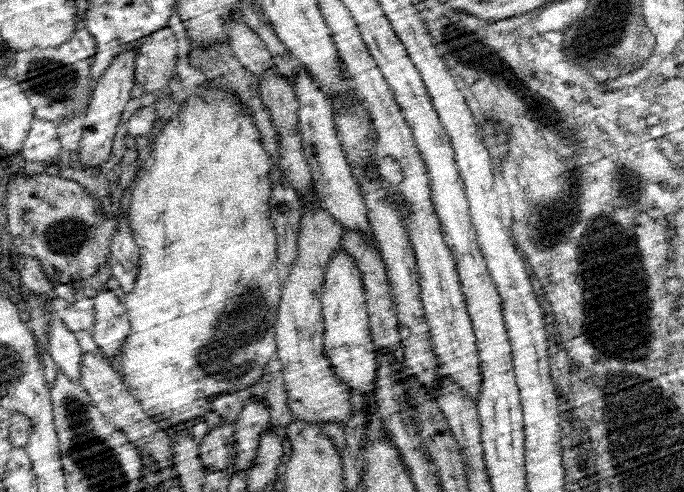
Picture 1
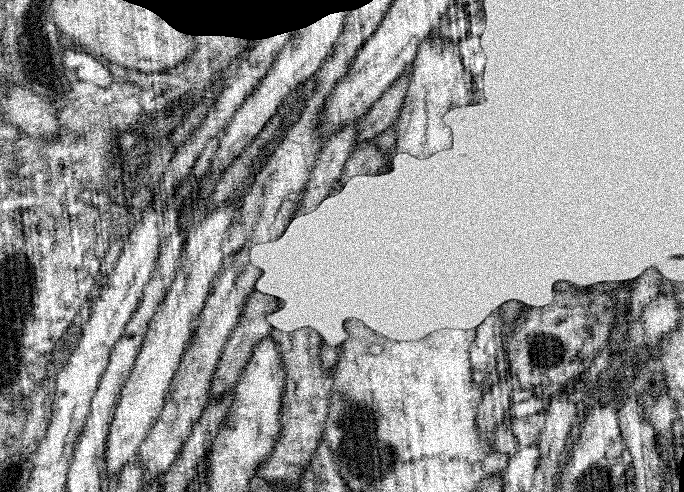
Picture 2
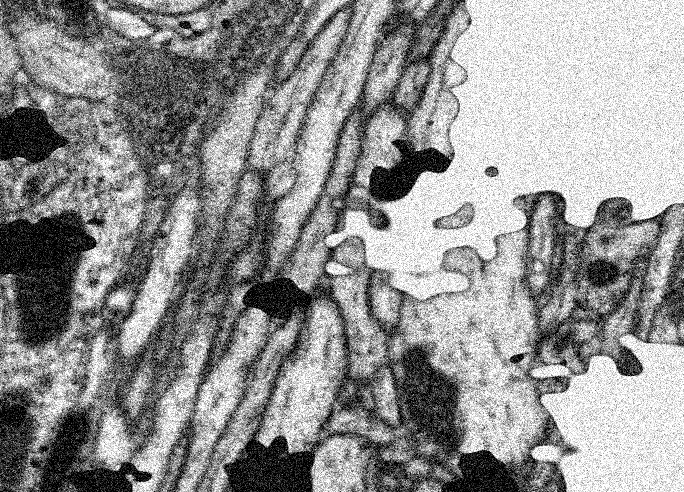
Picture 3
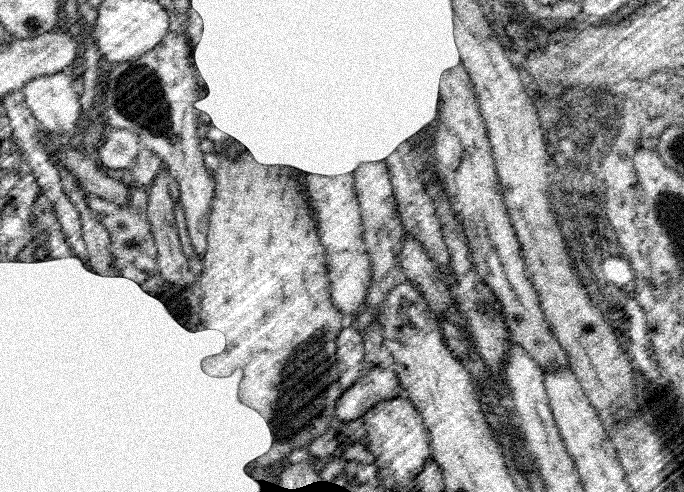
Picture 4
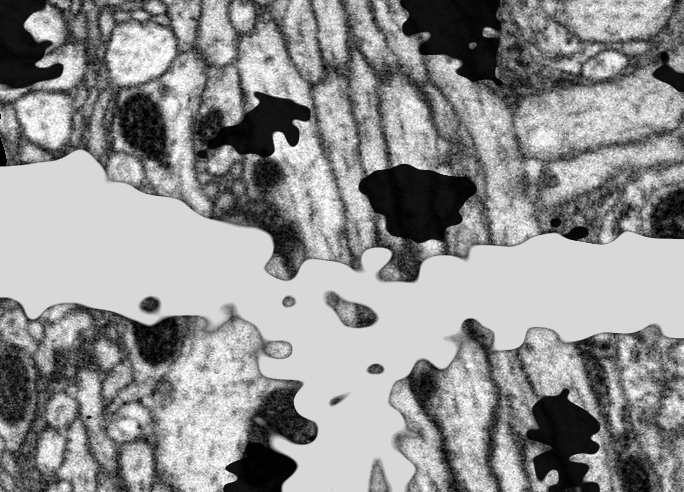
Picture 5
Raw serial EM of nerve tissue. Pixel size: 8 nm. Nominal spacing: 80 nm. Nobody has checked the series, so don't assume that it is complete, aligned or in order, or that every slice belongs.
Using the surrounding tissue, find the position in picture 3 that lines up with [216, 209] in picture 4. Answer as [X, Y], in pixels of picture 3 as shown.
[519, 237]

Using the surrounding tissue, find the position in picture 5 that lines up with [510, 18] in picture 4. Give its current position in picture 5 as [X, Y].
[512, 73]

